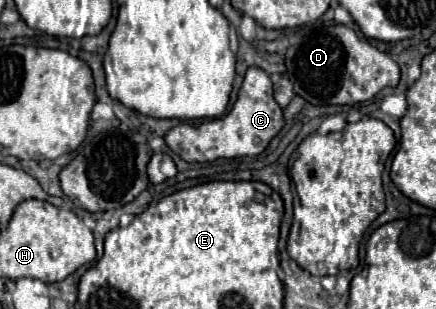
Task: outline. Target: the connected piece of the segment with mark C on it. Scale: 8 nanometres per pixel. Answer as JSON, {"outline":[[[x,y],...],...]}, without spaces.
{"outline":[[[251,66],[245,74],[239,98],[233,104],[231,112],[221,118],[205,120],[199,126],[179,124],[165,134],[165,144],[187,162],[211,162],[217,158],[239,158],[239,156],[257,156],[285,126],[283,110],[273,98],[273,84],[265,70]]]}

